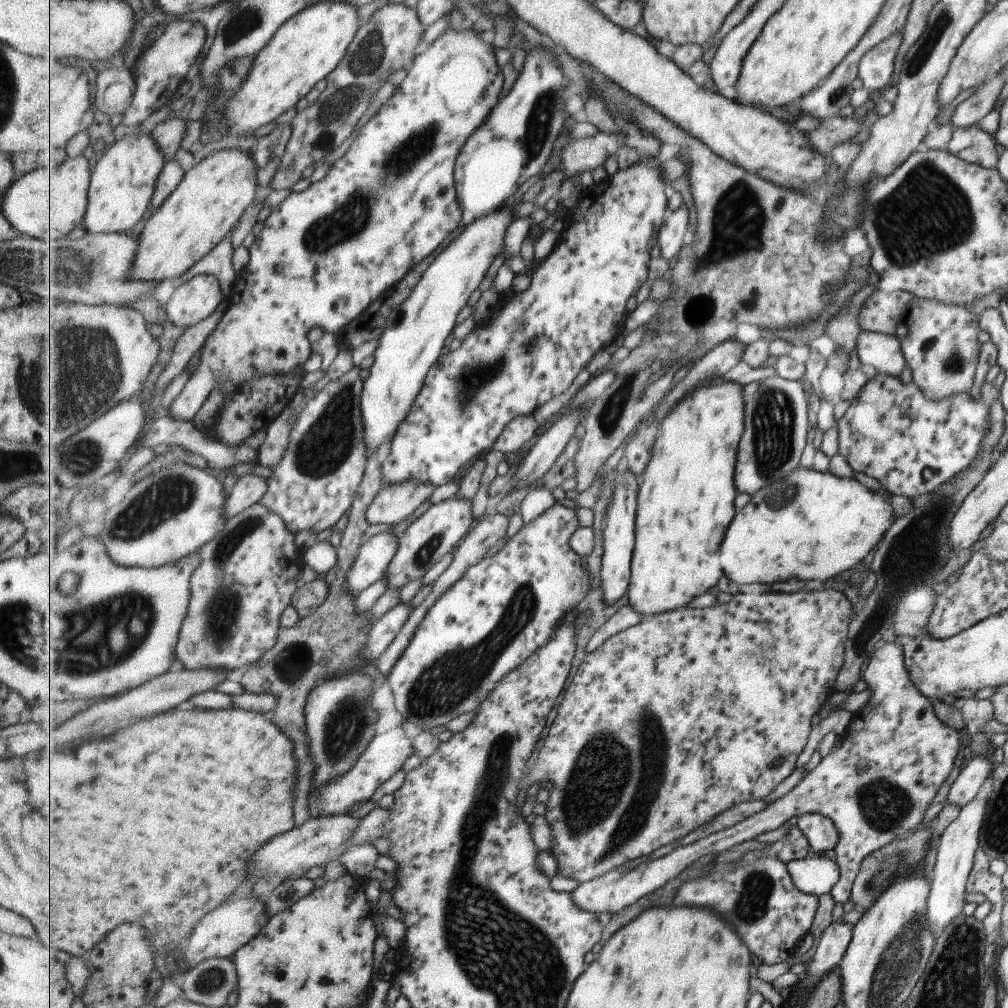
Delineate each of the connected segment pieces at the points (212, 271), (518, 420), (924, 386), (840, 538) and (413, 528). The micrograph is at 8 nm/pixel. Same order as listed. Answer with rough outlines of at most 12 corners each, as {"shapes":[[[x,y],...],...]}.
{"shapes":[[[226,237],[186,274],[172,280],[176,290],[197,276],[220,279],[231,298],[238,276],[235,249]],[[534,414],[516,417],[495,444],[505,453],[539,436]],[[915,298],[897,326],[930,400],[968,393],[982,344],[970,306]],[[801,466],[756,493],[722,556],[738,584],[826,582],[894,520],[880,492]],[[472,499],[430,507],[401,536],[388,588],[418,580],[474,524]]]}

